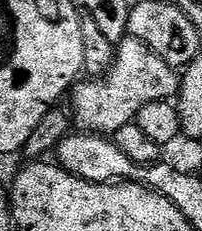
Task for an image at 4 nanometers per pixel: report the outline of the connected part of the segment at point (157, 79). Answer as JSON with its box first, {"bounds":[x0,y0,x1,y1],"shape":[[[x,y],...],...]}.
{"bounds":[70,38,180,137],"shape":[[[124,38],[115,49],[115,60],[112,68],[103,78],[88,78],[77,83],[71,89],[72,112],[70,120],[76,124],[81,133],[95,134],[97,137],[111,137],[113,134],[123,132],[135,121],[138,110],[150,102],[152,96],[161,100],[168,100],[164,92],[172,88],[172,84],[180,84],[180,76],[172,80],[172,75],[177,72],[168,61],[161,56],[156,56],[140,40]]]}

